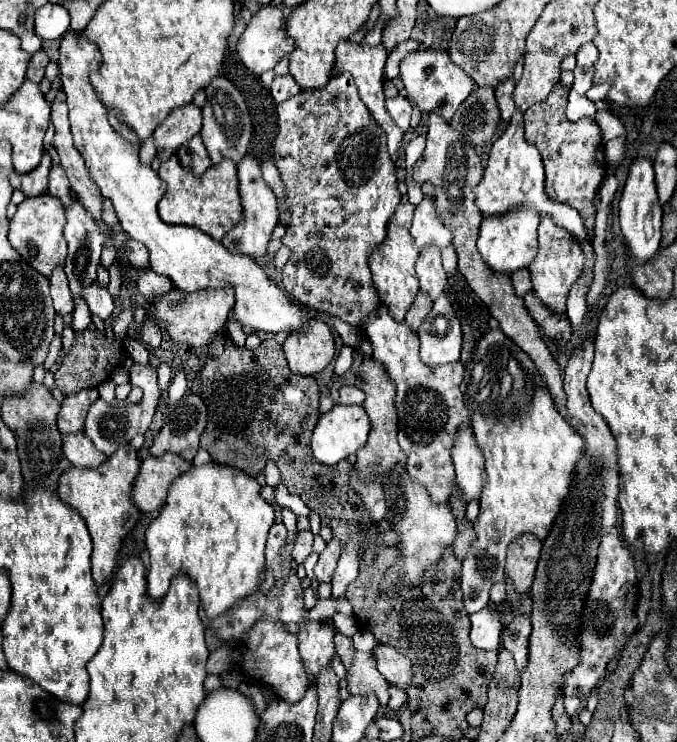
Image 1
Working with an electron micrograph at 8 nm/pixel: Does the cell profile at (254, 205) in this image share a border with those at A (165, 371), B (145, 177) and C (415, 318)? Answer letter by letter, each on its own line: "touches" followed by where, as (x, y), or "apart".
A: apart
B: touches (236, 253)
C: apart

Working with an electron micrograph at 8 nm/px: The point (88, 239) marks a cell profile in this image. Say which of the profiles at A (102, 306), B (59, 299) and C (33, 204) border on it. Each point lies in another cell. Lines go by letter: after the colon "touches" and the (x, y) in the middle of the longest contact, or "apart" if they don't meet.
A: touches (86, 288)
B: touches (68, 284)
C: touches (64, 237)

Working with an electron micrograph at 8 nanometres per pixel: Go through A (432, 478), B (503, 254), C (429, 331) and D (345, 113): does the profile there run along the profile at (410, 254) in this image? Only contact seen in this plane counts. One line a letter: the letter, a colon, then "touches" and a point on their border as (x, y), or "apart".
A: touches (391, 315)
B: apart
C: apart
D: touches (372, 253)

